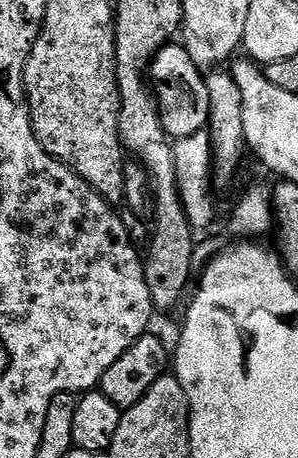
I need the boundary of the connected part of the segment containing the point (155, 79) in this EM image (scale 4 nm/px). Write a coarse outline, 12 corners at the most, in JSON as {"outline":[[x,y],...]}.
{"outline":[[168,44],[149,82],[168,139],[193,136],[209,116],[204,71]]}

